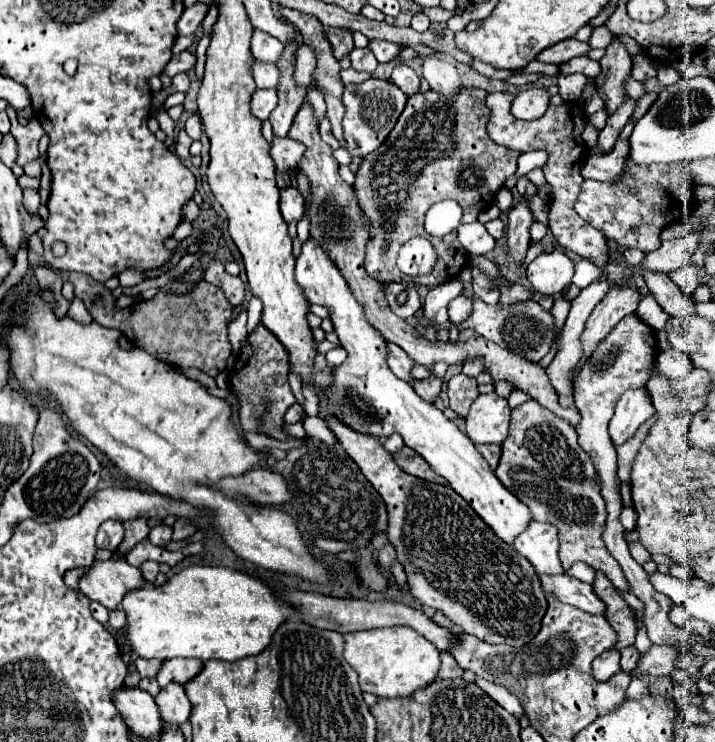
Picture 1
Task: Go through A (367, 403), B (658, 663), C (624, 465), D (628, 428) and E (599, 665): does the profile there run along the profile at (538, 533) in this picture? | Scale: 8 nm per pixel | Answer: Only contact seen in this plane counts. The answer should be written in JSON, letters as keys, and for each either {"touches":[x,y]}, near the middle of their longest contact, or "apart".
{"A":{"touches":[523,531]},"B":"apart","C":"apart","D":"apart","E":"apart"}

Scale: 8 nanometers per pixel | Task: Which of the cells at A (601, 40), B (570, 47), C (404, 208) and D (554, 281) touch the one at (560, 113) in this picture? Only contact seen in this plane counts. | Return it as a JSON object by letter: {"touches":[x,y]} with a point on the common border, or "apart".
{"A":"apart","B":"apart","C":{"touches":[489,133]},"D":{"touches":[565,251]}}

